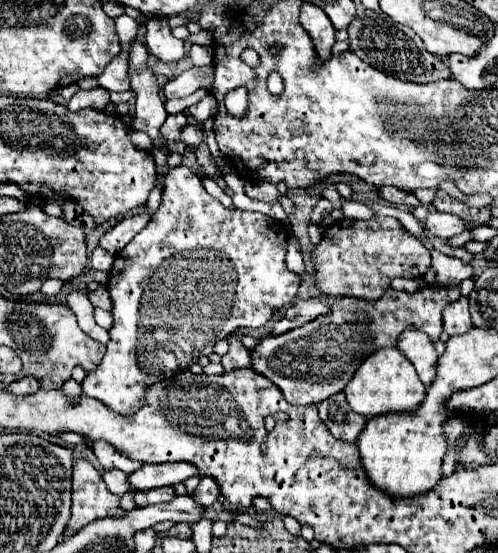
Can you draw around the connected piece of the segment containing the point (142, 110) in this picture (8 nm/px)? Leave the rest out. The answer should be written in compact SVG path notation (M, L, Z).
M142 65L134 73L130 73L130 83L136 93L136 113L132 119L132 129L144 131L152 141L160 137L160 127L166 121L166 109L158 95L156 75Z

